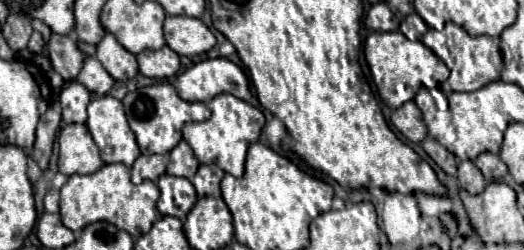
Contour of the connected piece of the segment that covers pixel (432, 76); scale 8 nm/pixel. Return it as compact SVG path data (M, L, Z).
M388 31L388 33L370 33L364 43L364 55L370 65L372 79L376 79L376 89L382 97L382 101L396 109L404 105L406 101L414 99L420 87L438 87L448 77L448 67L442 59L438 59L424 43L406 39L400 31Z

